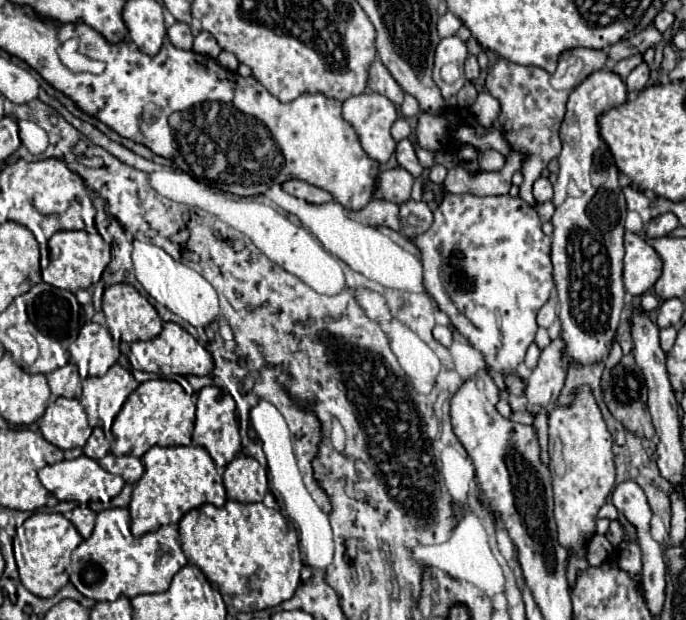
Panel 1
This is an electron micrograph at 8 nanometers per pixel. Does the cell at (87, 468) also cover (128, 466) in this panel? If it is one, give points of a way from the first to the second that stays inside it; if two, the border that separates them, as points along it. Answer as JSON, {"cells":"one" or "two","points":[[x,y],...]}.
{"cells":"two","points":[[98,460],[102,469],[112,473],[112,475],[117,474],[123,477],[126,482]]}

